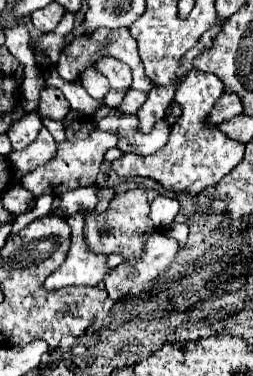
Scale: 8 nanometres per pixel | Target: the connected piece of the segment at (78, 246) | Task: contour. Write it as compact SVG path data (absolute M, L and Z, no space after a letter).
M80 212L67 218L72 228L72 244L66 260L58 270L46 278L48 290L60 290L66 286L96 286L110 272L104 254L94 254L84 242L84 215Z

